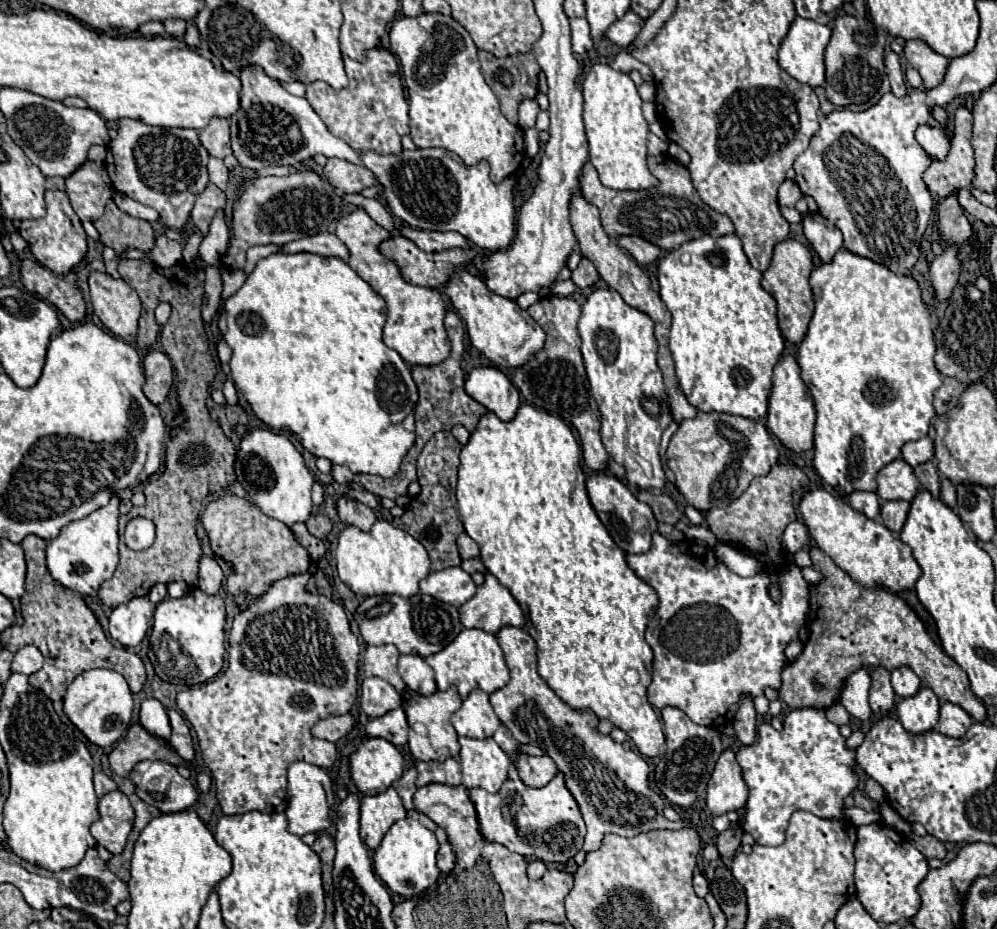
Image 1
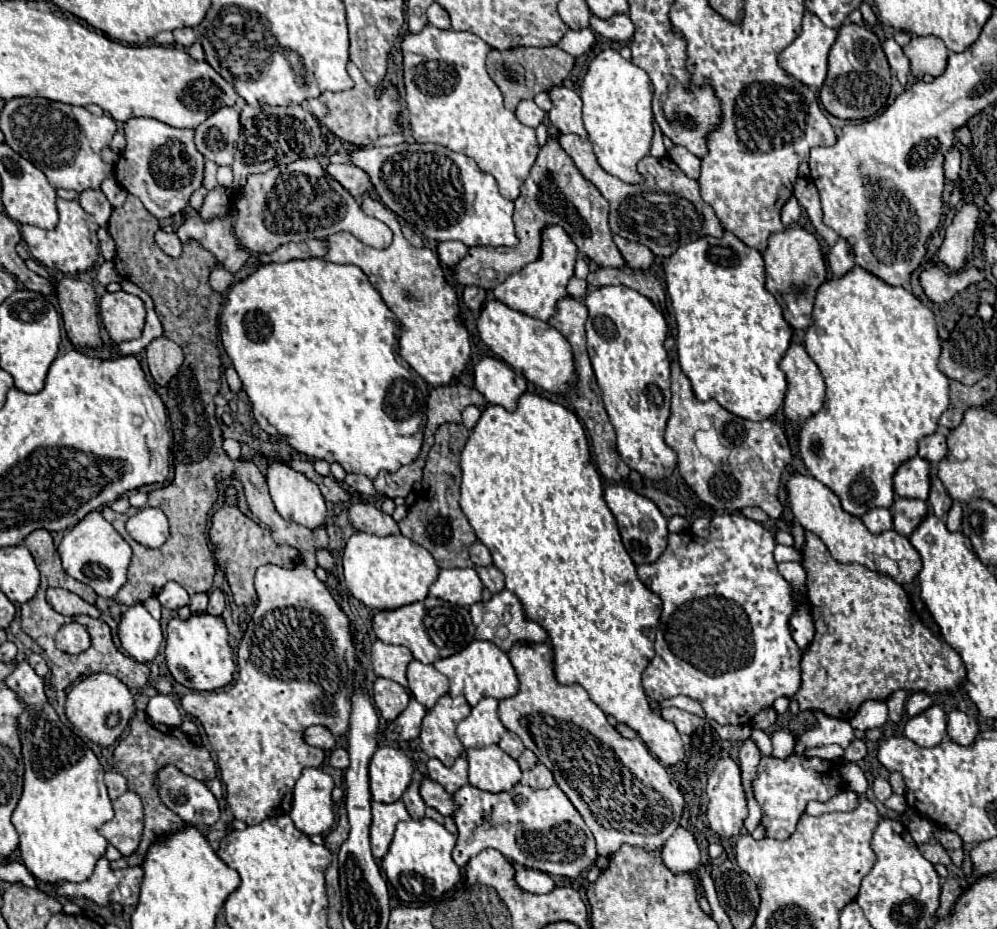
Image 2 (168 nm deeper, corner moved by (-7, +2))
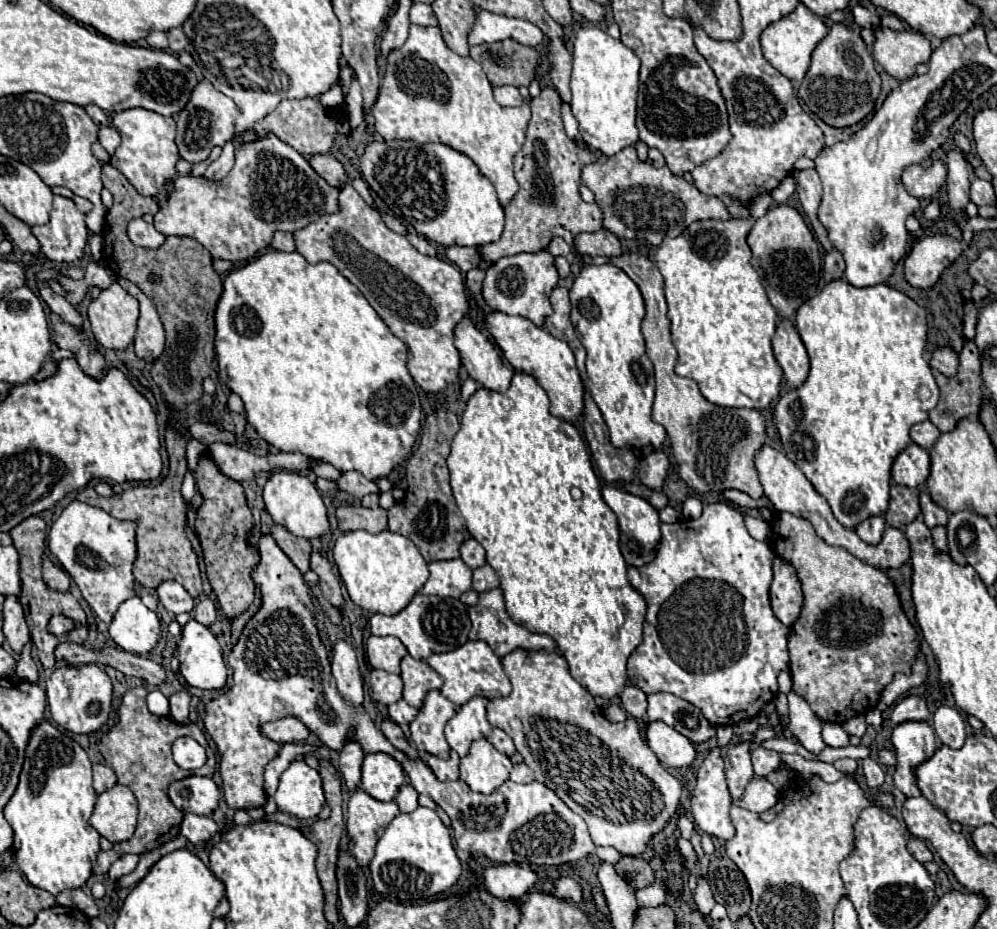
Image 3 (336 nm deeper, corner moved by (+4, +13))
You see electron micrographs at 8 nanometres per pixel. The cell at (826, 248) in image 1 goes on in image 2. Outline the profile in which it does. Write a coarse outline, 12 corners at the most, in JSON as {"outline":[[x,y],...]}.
{"outline":[[843,238],[829,248],[833,276],[845,276],[855,266],[853,250]]}

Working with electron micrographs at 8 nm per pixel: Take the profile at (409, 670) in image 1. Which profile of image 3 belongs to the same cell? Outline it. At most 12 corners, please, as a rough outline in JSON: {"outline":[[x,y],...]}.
{"outline":[[406,655],[400,663],[404,699],[422,707],[442,677],[426,661]]}

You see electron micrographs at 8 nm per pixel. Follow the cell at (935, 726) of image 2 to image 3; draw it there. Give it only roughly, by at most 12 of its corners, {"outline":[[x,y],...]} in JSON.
{"outline":[[902,721],[892,731],[894,785],[918,797],[912,767],[938,743],[928,721]]}

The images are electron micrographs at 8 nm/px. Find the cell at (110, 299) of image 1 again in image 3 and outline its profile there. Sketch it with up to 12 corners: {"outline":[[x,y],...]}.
{"outline":[[118,283],[92,299],[88,317],[108,349],[132,343],[138,301]]}

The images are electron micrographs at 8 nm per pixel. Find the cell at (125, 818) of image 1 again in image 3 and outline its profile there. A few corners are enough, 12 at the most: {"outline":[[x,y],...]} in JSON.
{"outline":[[126,785],[98,797],[90,825],[110,843],[136,829],[136,797]]}

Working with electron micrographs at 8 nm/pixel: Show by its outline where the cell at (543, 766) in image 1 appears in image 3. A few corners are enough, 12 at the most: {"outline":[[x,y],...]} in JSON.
{"outline":[[518,763],[510,771],[516,783],[534,781],[534,771],[526,763]]}

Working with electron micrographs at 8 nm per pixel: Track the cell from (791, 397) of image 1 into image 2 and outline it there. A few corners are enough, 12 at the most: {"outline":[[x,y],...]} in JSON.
{"outline":[[803,344],[781,360],[789,388],[785,416],[805,420],[821,410],[825,384]]}

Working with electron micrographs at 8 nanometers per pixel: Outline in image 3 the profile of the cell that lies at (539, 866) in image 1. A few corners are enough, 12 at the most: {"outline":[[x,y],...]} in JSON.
{"outline":[[528,865],[484,869],[484,887],[500,899],[520,899],[538,881]]}

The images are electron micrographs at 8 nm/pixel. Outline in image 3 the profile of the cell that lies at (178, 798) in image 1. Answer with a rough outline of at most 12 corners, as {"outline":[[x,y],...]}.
{"outline":[[190,775],[168,785],[182,813],[210,815],[220,791],[210,777]]}

